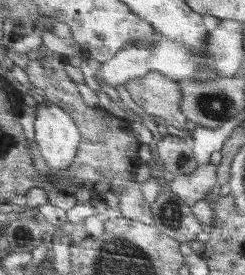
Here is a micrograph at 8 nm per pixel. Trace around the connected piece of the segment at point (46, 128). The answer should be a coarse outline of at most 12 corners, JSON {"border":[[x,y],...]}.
{"border":[[38,105],[36,141],[48,166],[76,161],[81,131],[73,115]]}

